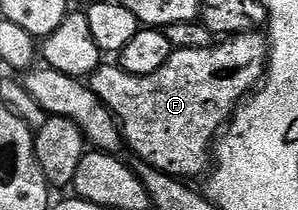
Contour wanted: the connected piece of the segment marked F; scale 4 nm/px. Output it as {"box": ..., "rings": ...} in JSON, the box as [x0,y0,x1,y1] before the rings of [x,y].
{"box":[89,32,269,180],"rings":[[[259,32],[233,34],[216,41],[209,48],[175,50],[169,60],[165,60],[165,64],[157,68],[157,72],[144,78],[133,78],[130,74],[124,74],[122,66],[118,64],[103,64],[91,75],[89,85],[115,115],[126,145],[129,150],[131,146],[132,152],[140,158],[140,163],[175,178],[195,180],[191,178],[208,173],[213,162],[213,143],[217,135],[230,123],[237,107],[248,97],[257,80],[264,77],[269,61],[269,42],[261,35],[263,34]]]}

